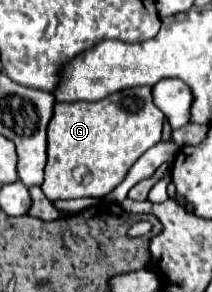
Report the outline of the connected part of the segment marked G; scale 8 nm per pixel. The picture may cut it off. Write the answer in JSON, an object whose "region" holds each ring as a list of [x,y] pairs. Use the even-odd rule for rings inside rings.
{"region":[[[134,86],[100,102],[58,102],[48,124],[48,164],[42,192],[50,200],[108,196],[134,162],[162,140],[164,114],[152,102],[150,86]]]}

